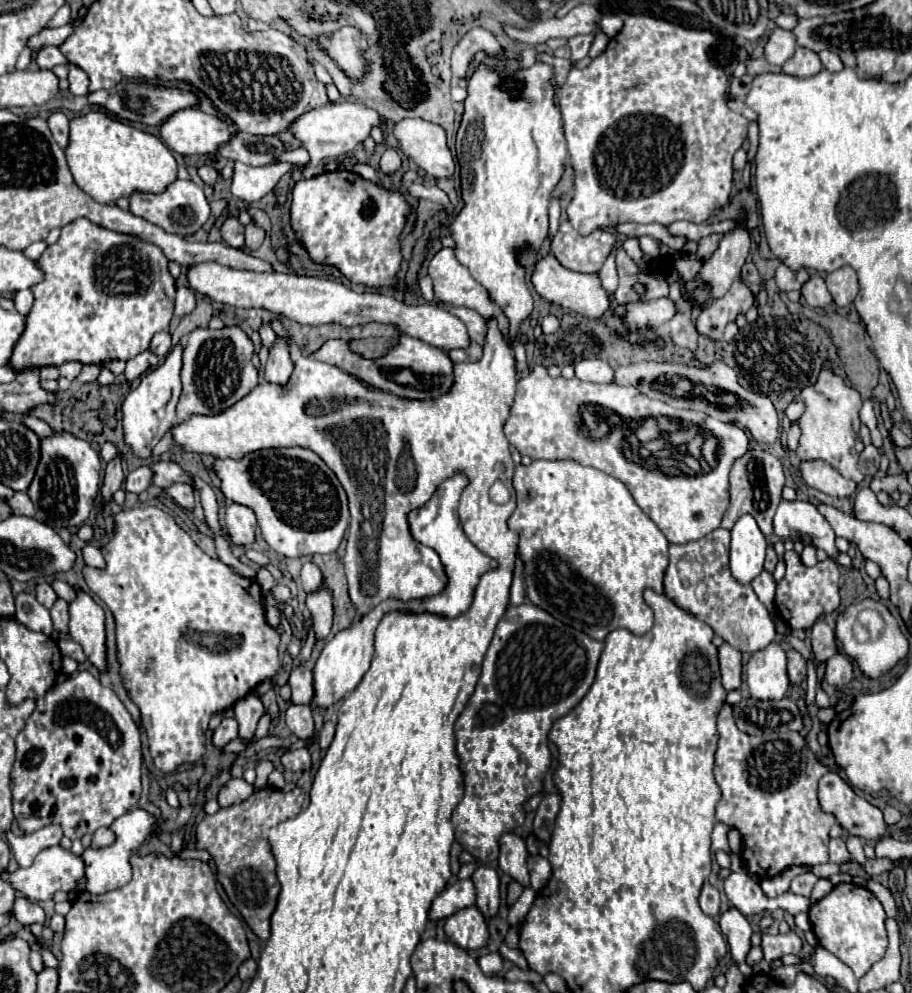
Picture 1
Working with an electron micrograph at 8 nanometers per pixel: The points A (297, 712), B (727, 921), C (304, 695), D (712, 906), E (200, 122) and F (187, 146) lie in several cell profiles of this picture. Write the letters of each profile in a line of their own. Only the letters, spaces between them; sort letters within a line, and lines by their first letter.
A
B
C
D
E F

